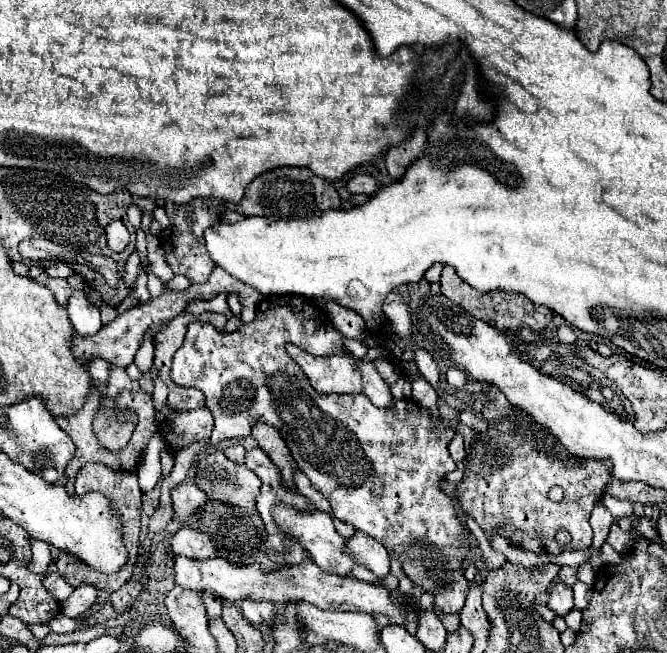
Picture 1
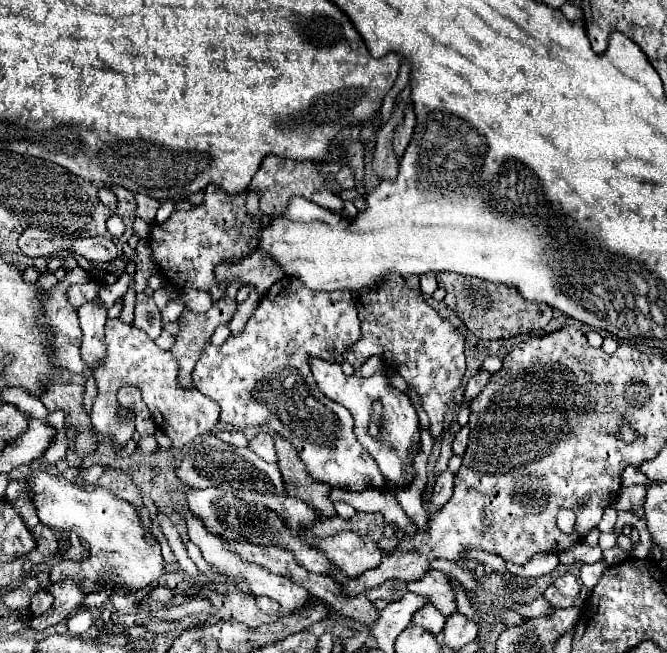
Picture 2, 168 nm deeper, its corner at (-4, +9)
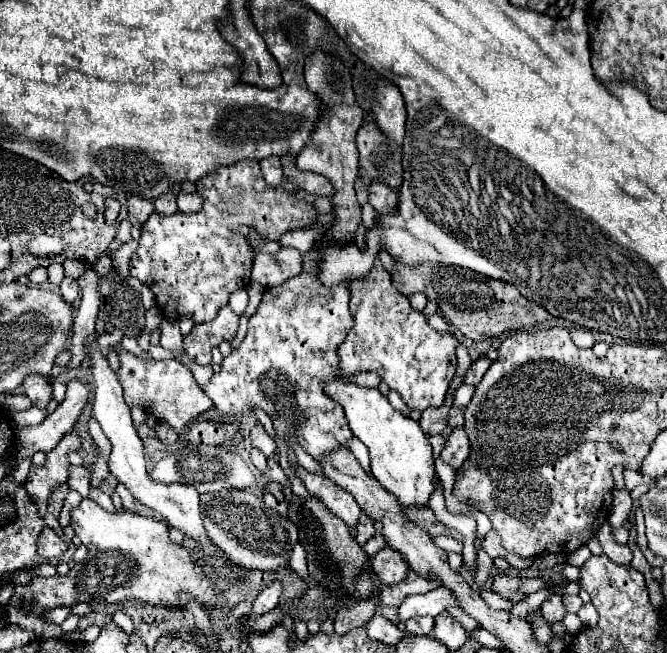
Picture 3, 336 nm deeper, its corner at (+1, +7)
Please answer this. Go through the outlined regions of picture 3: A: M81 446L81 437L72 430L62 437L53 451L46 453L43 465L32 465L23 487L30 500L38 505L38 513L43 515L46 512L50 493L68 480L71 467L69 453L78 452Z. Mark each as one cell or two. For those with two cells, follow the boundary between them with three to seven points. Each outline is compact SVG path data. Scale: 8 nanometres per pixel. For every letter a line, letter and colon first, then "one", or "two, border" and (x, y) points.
A: one

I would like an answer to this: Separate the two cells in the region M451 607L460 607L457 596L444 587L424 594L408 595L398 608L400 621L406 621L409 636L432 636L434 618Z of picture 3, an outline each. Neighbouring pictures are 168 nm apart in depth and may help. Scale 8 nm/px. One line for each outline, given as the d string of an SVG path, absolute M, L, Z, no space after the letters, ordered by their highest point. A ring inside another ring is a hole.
M438 587L424 594L408 595L398 608L400 621L409 618L431 616L436 618L439 613L445 612L451 607L460 607L457 596L444 587Z
M421 616L409 618L405 623L405 632L409 636L432 636L434 629L434 618L431 616Z

